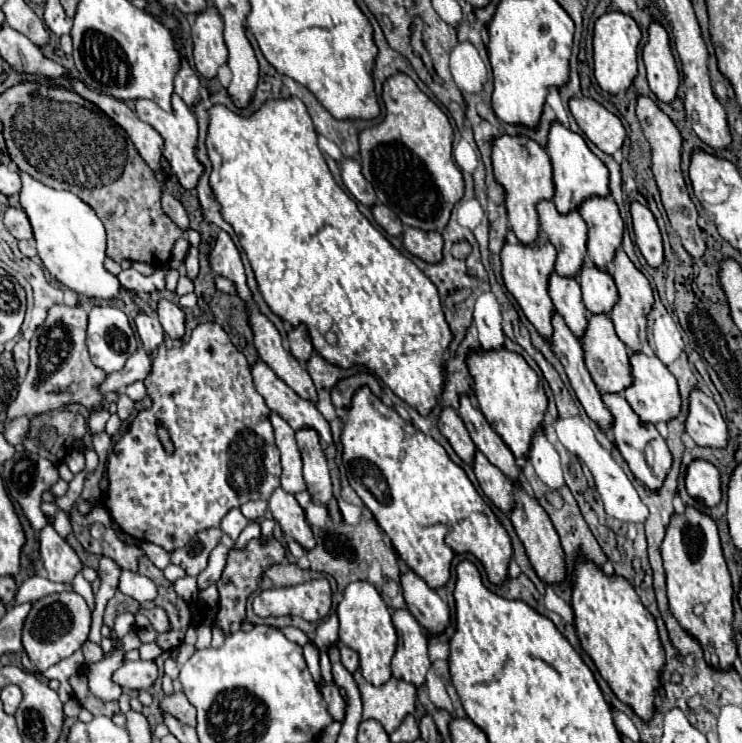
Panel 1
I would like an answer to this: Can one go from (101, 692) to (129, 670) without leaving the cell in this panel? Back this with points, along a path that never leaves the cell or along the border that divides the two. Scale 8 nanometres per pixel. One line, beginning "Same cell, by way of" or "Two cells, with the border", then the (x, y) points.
Two cells, with the border (124, 661), (111, 674), (111, 680), (125, 691)

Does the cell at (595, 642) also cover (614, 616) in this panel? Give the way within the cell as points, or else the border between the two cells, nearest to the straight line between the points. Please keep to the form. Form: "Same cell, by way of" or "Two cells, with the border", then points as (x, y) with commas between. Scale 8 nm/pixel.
Same cell, by way of (593, 637)

